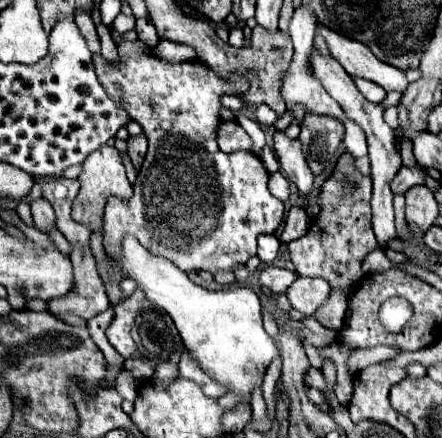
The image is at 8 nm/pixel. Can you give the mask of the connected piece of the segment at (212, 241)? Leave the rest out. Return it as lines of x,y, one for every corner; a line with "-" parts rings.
151,53
123,61
119,67
111,67
103,57
97,55
95,71
107,95
127,109
129,119
141,125
149,141
149,151
133,185
133,197
129,201
115,197
107,201
103,223
103,245
107,255
115,257
121,239
125,233
129,233
135,235
149,253
173,261
185,273
195,273
201,269
217,273
215,269
233,269
235,265
247,263
257,253
257,235
275,233
283,223
283,201
269,193
269,173
261,159
253,157
253,153
223,153
215,141
217,127
221,123
221,95
243,93
247,91
249,81
241,75
229,75
229,79
221,79
199,61
173,65
157,59

